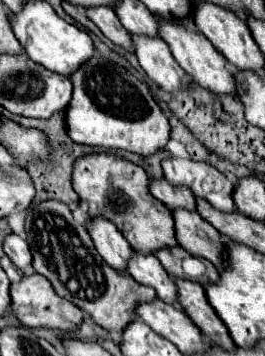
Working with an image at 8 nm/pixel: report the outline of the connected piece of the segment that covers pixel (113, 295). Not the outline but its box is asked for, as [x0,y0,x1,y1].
[26,201,156,337]

